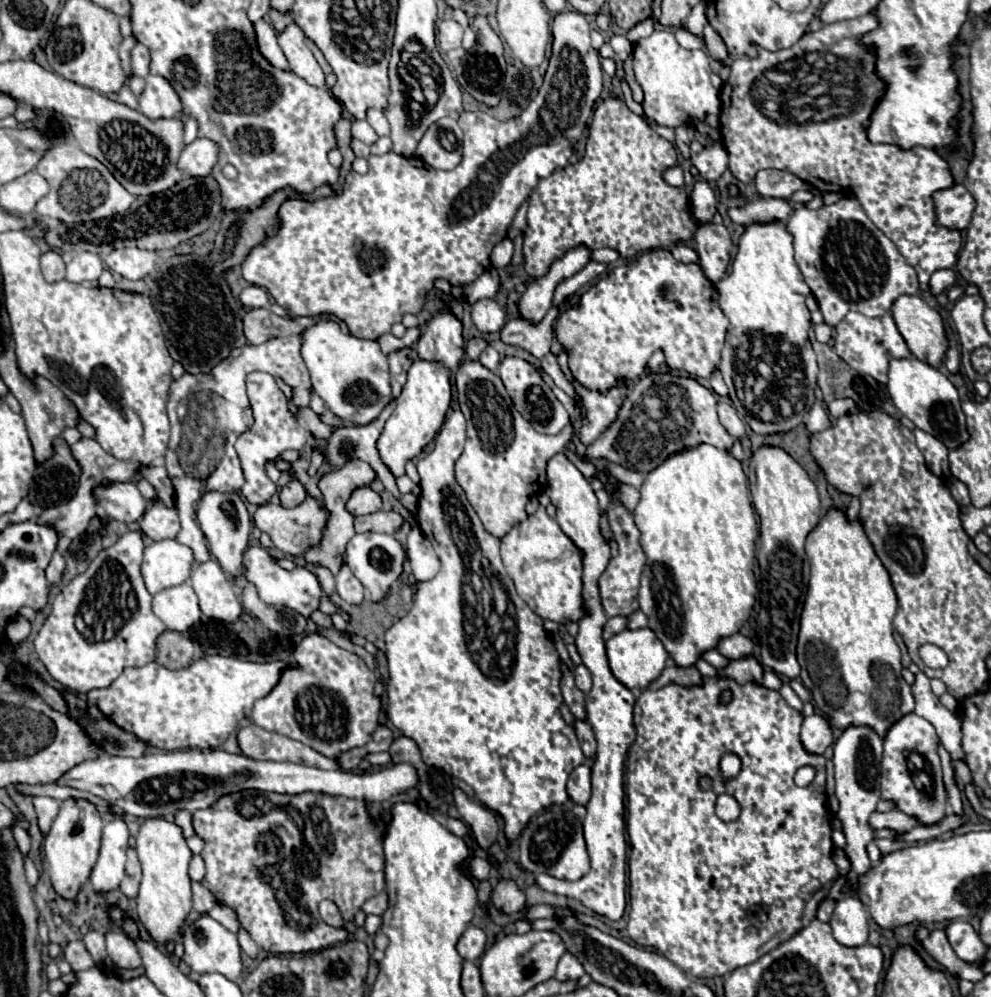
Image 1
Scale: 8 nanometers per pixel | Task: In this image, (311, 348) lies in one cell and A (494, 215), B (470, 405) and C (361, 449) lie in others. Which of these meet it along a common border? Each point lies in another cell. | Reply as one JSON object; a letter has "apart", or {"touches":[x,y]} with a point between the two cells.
{"A":{"touches":[361,337]},"B":"apart","C":{"touches":[367,423]}}

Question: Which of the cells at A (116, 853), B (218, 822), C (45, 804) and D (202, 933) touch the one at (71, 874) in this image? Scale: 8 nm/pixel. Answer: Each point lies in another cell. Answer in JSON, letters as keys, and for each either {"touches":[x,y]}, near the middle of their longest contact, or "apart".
{"A":{"touches":[98,850]},"B":"apart","C":{"touches":[54,818]},"D":"apart"}

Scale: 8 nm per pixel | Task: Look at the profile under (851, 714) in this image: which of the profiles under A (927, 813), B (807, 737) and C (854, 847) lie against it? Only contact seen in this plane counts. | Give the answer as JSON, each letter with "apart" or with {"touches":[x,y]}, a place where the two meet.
{"A":{"touches":[896,721]},"B":{"touches":[825,718]},"C":{"touches":[866,727]}}

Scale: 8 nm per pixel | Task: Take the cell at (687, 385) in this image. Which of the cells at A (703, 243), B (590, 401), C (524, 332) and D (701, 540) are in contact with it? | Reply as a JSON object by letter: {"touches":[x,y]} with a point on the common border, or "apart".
{"A":"apart","B":{"touches":[614,420]},"C":"apart","D":{"touches":[688,447]}}

